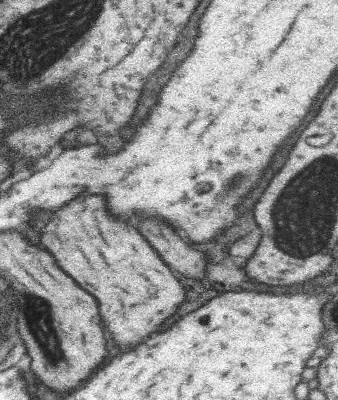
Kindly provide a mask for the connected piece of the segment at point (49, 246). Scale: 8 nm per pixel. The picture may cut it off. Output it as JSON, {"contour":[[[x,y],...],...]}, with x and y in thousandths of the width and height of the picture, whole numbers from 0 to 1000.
{"contour":[[[234,488],[204,513],[151,533],[133,573],[115,583],[115,608],[246,728],[287,748],[311,823],[358,883],[470,833],[482,808],[547,753],[541,718],[435,603],[376,558],[317,538],[305,493]]]}

